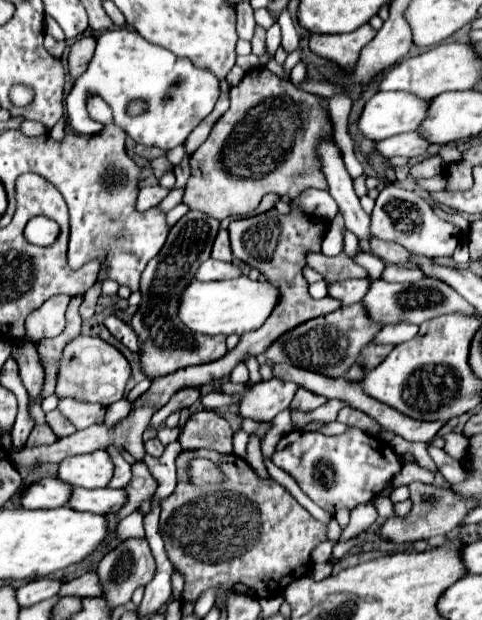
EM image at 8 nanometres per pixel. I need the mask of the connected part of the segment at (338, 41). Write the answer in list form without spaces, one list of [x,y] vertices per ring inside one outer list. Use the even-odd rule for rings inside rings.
[[[365,23],[345,35],[311,35],[311,51],[319,57],[337,63],[343,69],[349,69],[359,59],[361,49],[377,35],[377,31]]]

